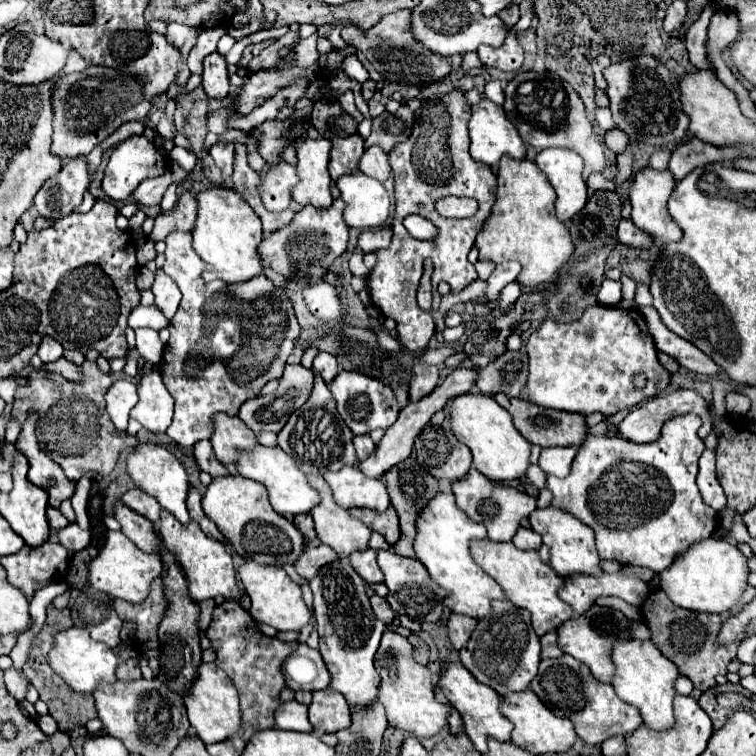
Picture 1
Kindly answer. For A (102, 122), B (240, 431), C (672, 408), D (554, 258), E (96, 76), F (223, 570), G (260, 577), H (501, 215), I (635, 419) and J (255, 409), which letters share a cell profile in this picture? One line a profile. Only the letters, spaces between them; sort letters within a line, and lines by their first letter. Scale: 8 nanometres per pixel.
A E
B
C I
D H
F
G
J

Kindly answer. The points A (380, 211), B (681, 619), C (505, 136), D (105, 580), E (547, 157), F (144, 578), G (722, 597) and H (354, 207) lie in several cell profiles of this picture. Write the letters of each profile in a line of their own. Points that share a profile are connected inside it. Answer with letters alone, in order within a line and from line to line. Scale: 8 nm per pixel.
A H
B
C
D F
E
G

